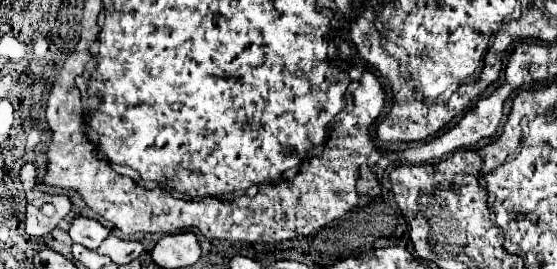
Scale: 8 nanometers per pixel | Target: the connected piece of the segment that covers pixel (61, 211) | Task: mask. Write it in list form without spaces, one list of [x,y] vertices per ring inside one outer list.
[[[24,164],[18,178],[26,192],[26,234],[46,236],[70,212],[70,198],[44,194],[42,186],[36,180],[34,164]]]

